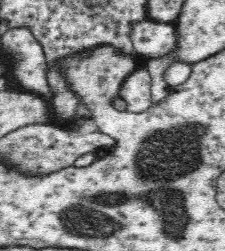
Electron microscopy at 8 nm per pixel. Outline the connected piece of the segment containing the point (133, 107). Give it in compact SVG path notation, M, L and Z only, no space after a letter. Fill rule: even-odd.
M145 67L133 70L119 89L118 96L126 102L126 110L140 113L152 104L151 77Z

